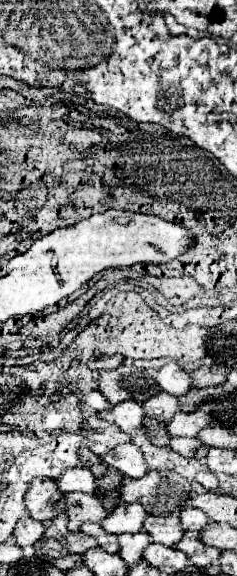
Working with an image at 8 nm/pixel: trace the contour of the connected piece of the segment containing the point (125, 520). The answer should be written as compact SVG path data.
M132 502L132 504L120 504L116 506L106 520L102 520L102 528L112 534L124 534L124 532L142 532L142 522L146 520L146 510L142 504Z

